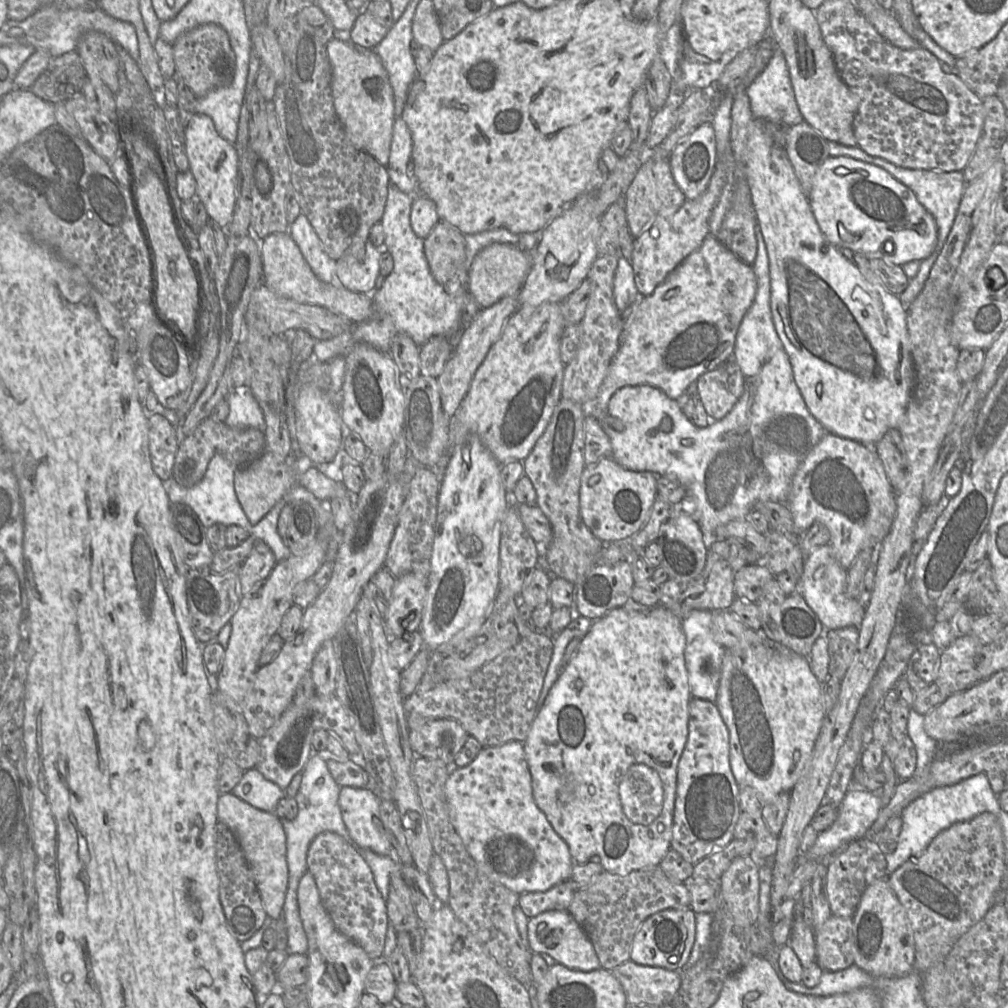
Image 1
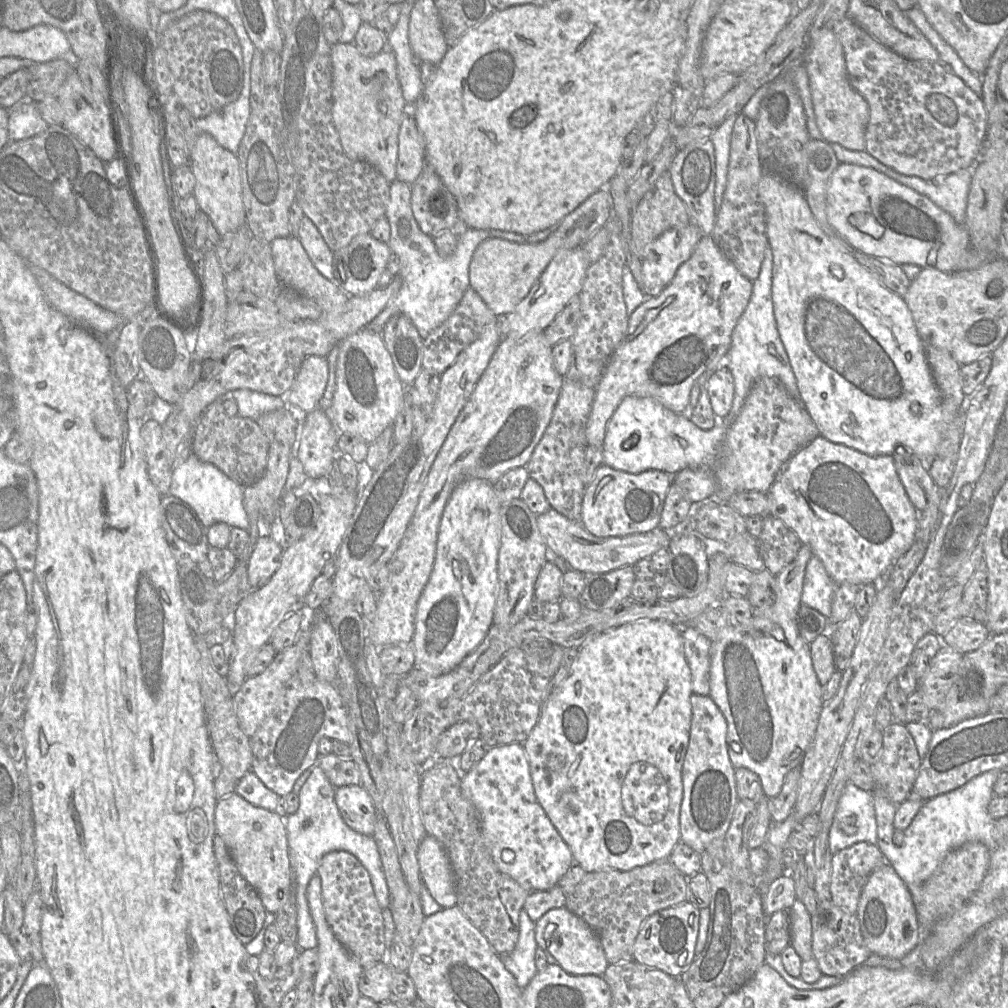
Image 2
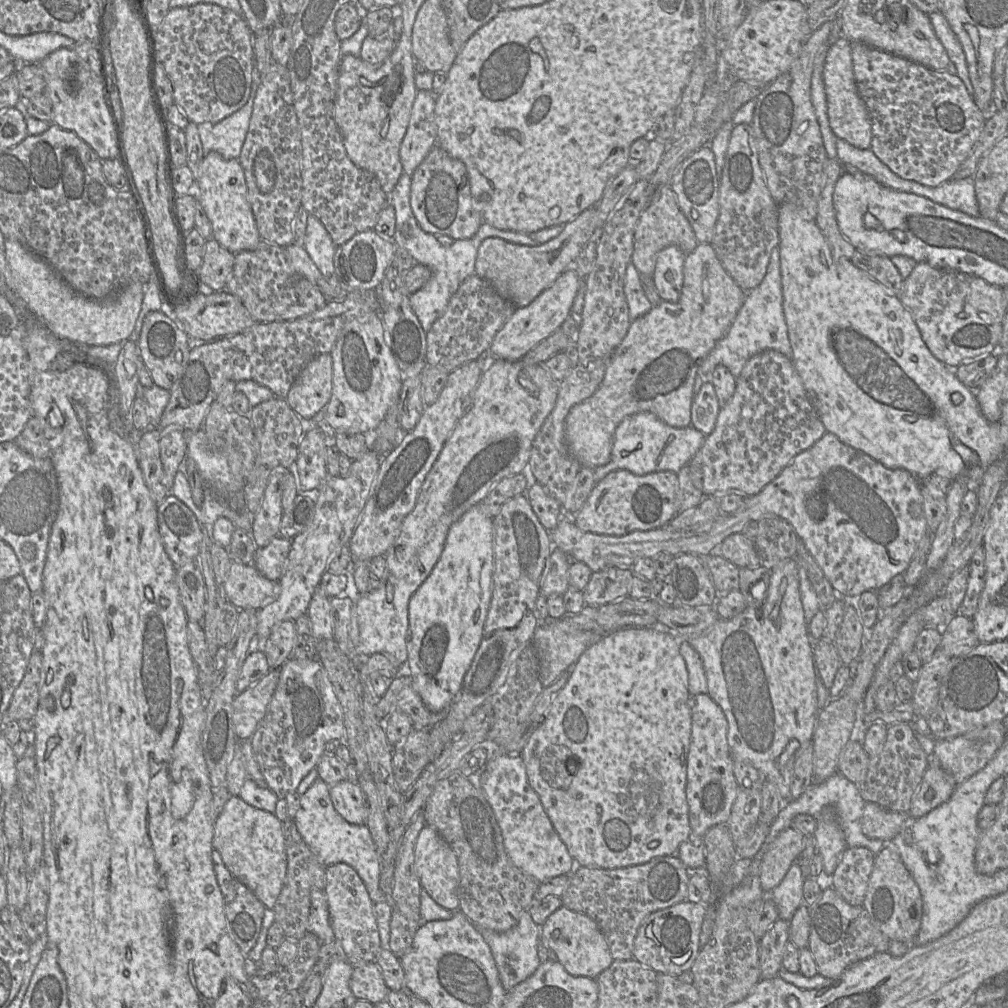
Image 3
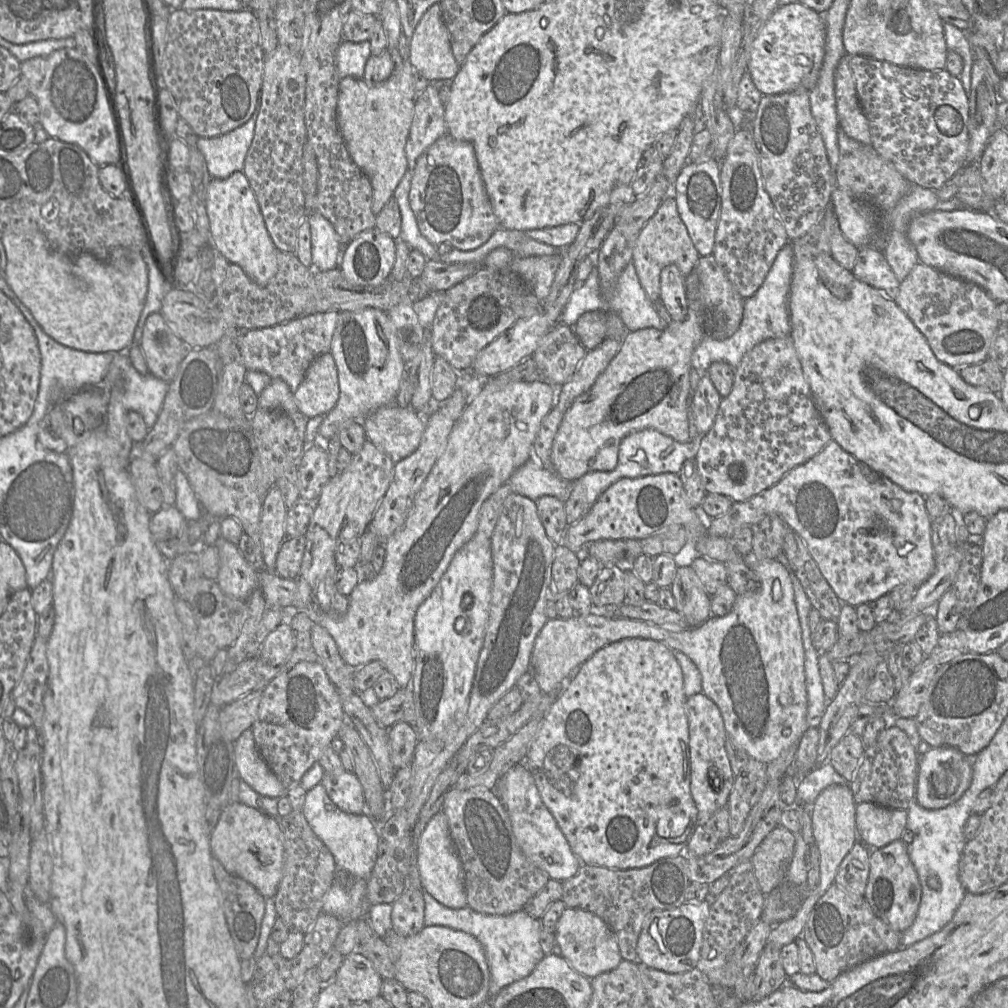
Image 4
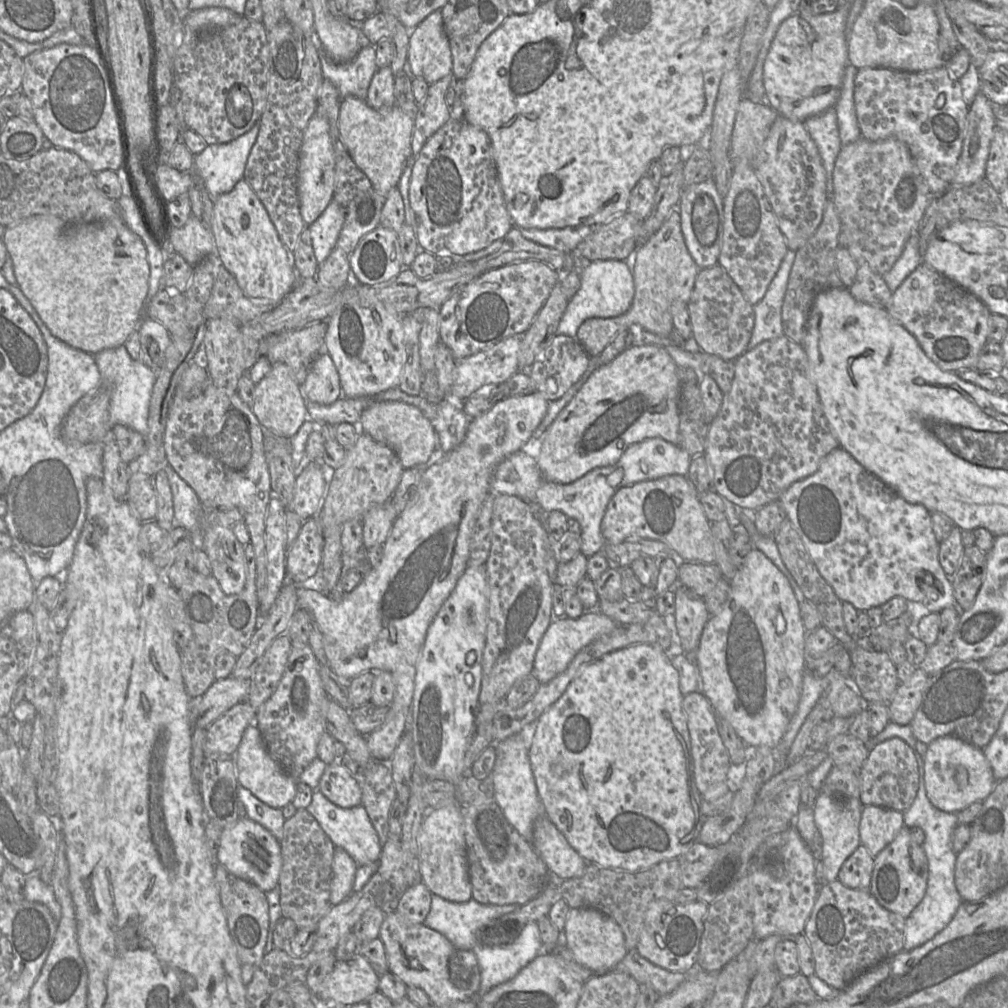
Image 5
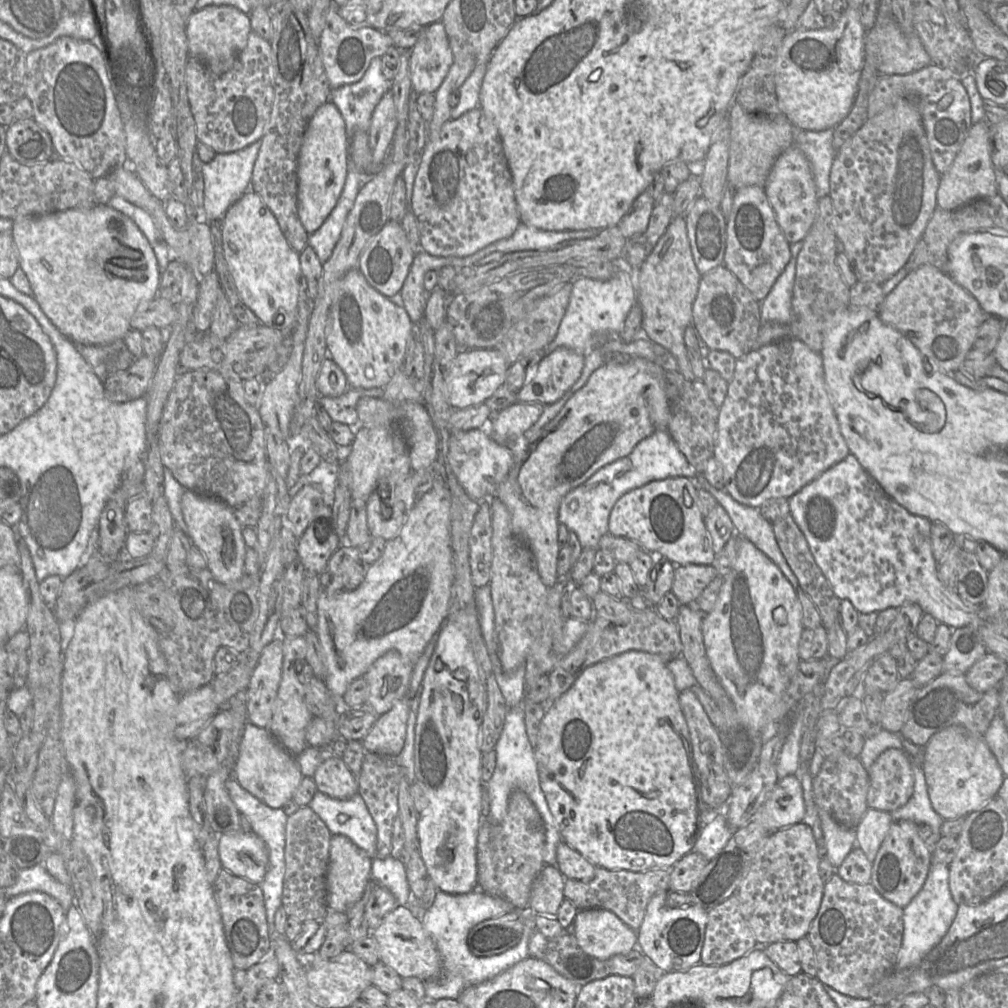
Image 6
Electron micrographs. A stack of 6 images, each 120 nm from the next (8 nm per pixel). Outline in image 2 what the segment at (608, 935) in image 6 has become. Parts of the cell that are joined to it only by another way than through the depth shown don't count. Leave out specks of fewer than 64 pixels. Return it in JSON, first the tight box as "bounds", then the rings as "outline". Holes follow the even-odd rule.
{"bounds":[535,906,609,976],"outline":[[[565,906],[548,910],[535,922],[535,939],[538,947],[555,957],[558,964],[569,974],[602,976],[609,965],[596,932]]]}

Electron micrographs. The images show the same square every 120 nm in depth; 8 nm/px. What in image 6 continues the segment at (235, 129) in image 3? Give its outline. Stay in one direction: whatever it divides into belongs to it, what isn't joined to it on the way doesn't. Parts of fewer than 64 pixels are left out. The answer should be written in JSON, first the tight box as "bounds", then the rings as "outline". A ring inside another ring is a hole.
{"bounds":[202,140,261,223],"outline":[[[258,140],[244,149],[231,153],[218,153],[212,161],[204,163],[202,173],[204,177],[204,217],[209,223],[223,219],[228,208],[250,189],[253,167],[261,147]]]}

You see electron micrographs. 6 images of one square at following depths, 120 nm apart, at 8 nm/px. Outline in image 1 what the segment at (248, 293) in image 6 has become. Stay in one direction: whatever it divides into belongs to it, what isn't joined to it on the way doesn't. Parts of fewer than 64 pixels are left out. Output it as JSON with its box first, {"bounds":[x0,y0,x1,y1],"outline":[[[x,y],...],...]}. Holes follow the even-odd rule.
{"bounds":[184,114,239,229],"outline":[[[205,114],[192,115],[184,134],[189,170],[196,181],[196,199],[204,205],[209,219],[226,229],[231,222],[236,202],[239,158],[235,147],[217,133],[212,119]]]}

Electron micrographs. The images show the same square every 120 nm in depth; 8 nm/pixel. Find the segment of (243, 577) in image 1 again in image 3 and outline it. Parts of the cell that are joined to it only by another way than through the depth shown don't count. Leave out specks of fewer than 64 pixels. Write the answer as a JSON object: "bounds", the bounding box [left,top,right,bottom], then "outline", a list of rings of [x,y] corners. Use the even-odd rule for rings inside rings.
{"bounds":[252,536,291,581],"outline":[[[279,536],[268,545],[257,548],[252,565],[267,579],[278,581],[284,573],[291,541]]]}

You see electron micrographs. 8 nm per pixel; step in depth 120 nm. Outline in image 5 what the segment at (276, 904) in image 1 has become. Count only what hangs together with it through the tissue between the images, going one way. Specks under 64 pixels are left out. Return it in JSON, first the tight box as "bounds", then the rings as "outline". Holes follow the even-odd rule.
{"bounds":[216,816,282,892],"outline":[[[247,816],[222,830],[216,851],[216,860],[236,877],[254,883],[268,892],[278,885],[282,867],[280,842],[262,825]]]}

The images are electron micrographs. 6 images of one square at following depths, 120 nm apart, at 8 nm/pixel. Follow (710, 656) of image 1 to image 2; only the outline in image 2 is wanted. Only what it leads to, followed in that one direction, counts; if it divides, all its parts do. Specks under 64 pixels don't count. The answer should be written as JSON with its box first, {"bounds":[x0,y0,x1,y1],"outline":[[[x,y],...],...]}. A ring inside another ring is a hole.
{"bounds":[681,626,711,695],"outline":[[[691,626],[681,627],[683,649],[691,672],[693,694],[709,695],[711,641]]]}

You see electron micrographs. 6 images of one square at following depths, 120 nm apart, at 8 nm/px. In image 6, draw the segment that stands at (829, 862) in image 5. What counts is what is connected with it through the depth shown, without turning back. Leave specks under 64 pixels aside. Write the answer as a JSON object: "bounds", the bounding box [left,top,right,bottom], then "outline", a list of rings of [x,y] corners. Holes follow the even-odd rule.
{"bounds":[818,808,857,869],"outline":[[[821,808],[818,809],[818,816],[827,848],[826,857],[832,866],[838,869],[848,854],[857,846],[856,831],[840,825]]]}

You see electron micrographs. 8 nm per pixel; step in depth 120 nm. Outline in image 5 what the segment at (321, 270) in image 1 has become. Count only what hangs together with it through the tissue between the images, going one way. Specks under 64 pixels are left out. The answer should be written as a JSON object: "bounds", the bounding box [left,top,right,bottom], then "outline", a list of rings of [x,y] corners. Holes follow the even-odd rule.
{"bounds":[309,201,346,264],"outline":[[[332,201],[321,216],[309,225],[314,254],[322,264],[335,248],[346,219],[346,209]]]}

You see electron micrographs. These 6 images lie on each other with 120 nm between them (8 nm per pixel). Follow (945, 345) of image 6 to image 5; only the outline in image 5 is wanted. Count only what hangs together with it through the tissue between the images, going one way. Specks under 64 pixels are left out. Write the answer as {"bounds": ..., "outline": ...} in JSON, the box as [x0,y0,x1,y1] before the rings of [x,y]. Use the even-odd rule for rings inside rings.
{"bounds":[887,262,990,371],"outline":[[[923,262],[892,293],[887,310],[916,338],[926,356],[944,371],[974,368],[981,349],[988,341],[990,311],[987,306],[977,296]]]}

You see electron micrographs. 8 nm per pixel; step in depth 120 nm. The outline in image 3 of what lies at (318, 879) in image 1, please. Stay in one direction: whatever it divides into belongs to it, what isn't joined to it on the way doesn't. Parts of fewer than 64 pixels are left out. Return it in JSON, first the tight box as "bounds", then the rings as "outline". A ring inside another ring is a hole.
{"bounds":[324,863,382,966],"outline":[[[336,863],[328,866],[326,868],[326,886],[324,892],[327,896],[330,925],[335,936],[334,941],[339,945],[341,955],[352,966],[362,966],[367,963],[375,962],[382,947],[374,914],[374,903],[356,870],[346,863]]]}

